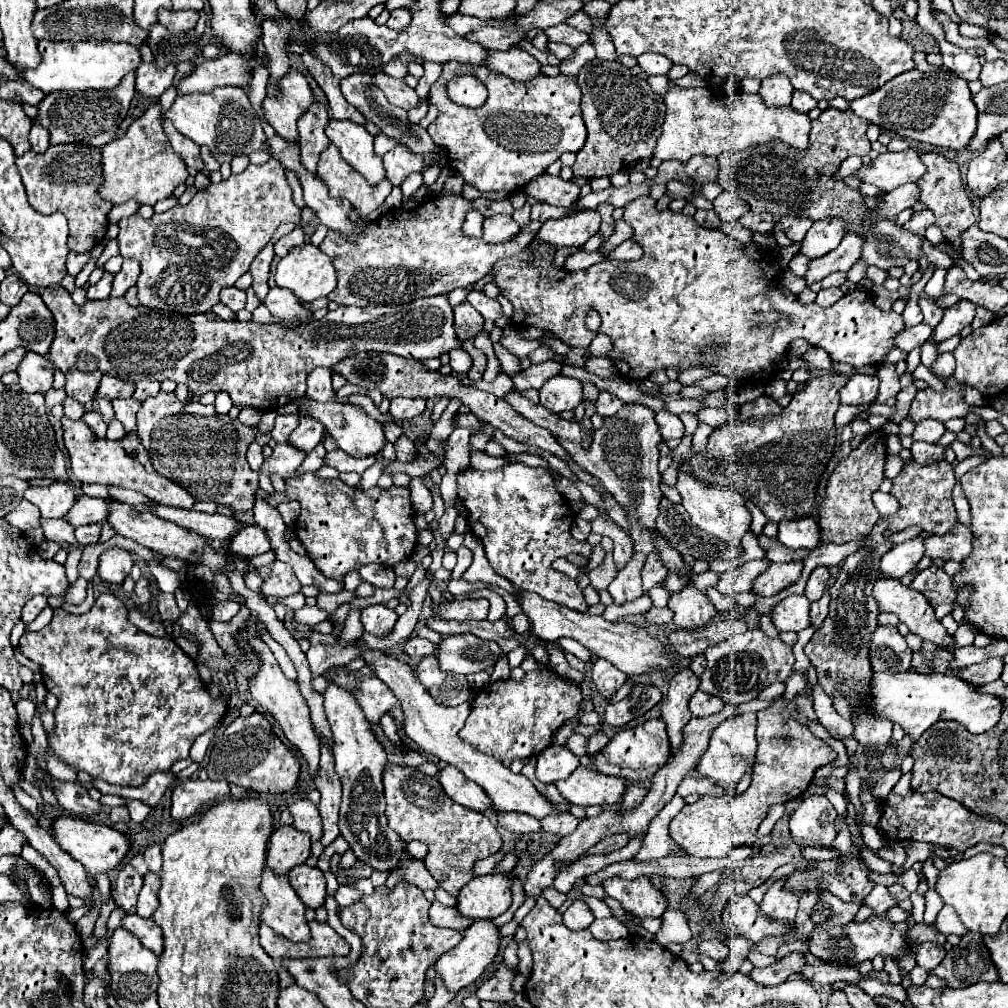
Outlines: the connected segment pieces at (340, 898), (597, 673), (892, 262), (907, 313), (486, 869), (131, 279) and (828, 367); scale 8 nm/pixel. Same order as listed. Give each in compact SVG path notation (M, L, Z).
M339 885L338 890L336 891L334 897L340 907L346 907L356 903L362 896L362 894L352 887L346 887L344 885Z
M597 659L589 673L587 673L593 681L593 685L597 687L597 691L603 695L603 697L611 697L625 681L627 681L627 675L623 671L619 671L617 667L613 667L609 661L605 659Z
M881 219L877 227L865 231L865 247L861 257L875 267L905 267L909 259L919 261L923 237L899 227L893 219Z
M928 264L922 278L915 283L915 285L911 285L911 295L909 295L907 305L905 305L905 311L903 311L905 327L911 327L911 325L917 325L917 323L923 323L923 313L921 313L921 309L919 309L917 301L919 301L919 293L923 291L923 287L925 287L926 283L932 277L934 271L935 267Z
M498 852L485 859L479 860L474 865L474 872L476 875L487 875L494 872L495 866L503 857L502 852Z
M123 259L121 271L115 275L111 295L113 295L113 297L123 297L125 291L127 291L131 285L137 283L137 277L139 277L139 263L137 263L137 259Z
M811 347L805 355L803 355L805 361L809 361L811 365L815 365L817 369L823 369L823 371L835 371L835 363L831 357L827 357L827 351L823 351L821 347Z

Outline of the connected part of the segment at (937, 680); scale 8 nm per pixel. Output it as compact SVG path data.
M913 671L905 673L875 673L871 679L871 707L877 715L899 723L913 741L921 737L937 721L957 721L971 733L985 733L999 723L1003 713L1003 699L979 691L977 685L963 681L953 673L943 675L921 675Z

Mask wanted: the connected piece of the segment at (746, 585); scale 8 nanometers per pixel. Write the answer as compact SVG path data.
M757 559L757 561L747 561L731 571L721 573L721 581L717 585L717 589L721 593L727 595L739 595L739 593L749 593L753 591L753 581L771 565L771 561L765 559Z

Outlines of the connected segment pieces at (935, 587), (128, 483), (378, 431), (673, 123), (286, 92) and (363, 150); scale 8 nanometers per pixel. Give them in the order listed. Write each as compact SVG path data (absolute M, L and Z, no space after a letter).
M931 565L929 569L919 571L909 587L917 589L929 599L931 607L935 609L937 619L943 619L945 615L953 611L953 603L957 597L955 587L953 587L953 577L947 575L943 569Z
M67 417L61 419L63 423L63 431L65 431L65 447L69 451L69 459L71 459L71 469L75 469L75 477L81 483L97 483L103 481L101 485L117 485L117 487L125 487L125 489L133 489L143 493L147 499L161 503L161 505L171 505L171 507L181 507L181 509L191 509L195 499L177 483L165 479L159 473L149 473L143 469L143 465L125 453L125 449L121 447L121 443L117 441L109 441L109 439L97 439L93 435L93 431L89 431L89 427L83 421L71 421Z
M301 399L301 401L293 401L293 403L297 405L297 411L301 415L309 415L309 417L319 419L327 427L327 433L337 441L339 449L343 449L345 453L349 453L353 457L377 455L385 445L385 433L383 433L381 423L371 419L357 405L351 405L351 403L315 403L313 399Z
M669 87L663 93L663 101L667 107L667 115L661 127L661 135L657 139L653 157L661 159L661 161L681 161L687 163L693 155L719 155L723 151L743 151L749 149L753 145L761 145L761 143L783 143L791 149L797 151L809 151L809 131L811 131L811 119L805 113L797 113L791 107L765 107L765 103L761 101L759 93L755 95L747 95L743 91L737 93L723 93L723 97L718 97L709 89L709 87Z
M289 71L289 75L281 81L281 91L283 95L279 99L265 97L263 101L263 111L267 121L275 127L275 131L287 139L287 141L297 141L297 121L299 117L313 105L317 103L307 79L299 71Z
M331 121L325 129L333 145L339 147L341 157L361 173L369 185L377 185L385 179L385 167L381 157L373 153L373 137L365 131L363 125L351 121Z

